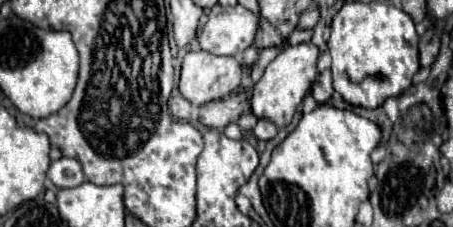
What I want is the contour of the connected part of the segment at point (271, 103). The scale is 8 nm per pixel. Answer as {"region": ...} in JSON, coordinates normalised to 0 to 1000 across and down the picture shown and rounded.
{"region":[[[660,189],[647,207],[625,216],[607,269],[598,269],[581,322],[581,339],[563,366],[558,436],[554,436],[554,489],[567,515],[598,524],[611,559],[629,559],[642,542],[656,471],[664,463],[669,427],[687,392],[695,339],[700,339],[700,251],[704,216],[691,189]]]}

